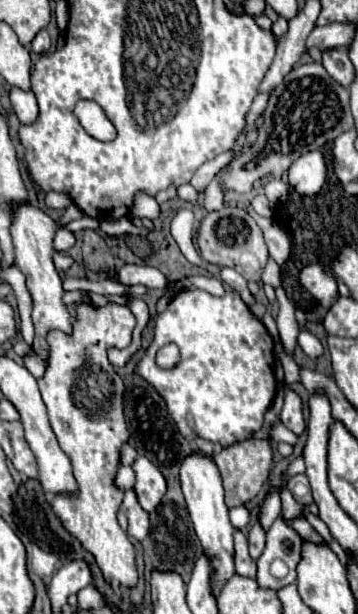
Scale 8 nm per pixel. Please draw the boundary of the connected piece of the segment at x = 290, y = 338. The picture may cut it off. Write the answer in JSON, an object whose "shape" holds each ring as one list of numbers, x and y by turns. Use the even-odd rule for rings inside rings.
{"shape":[[282,286,276,288,276,300,280,304,280,310,278,310,278,316,276,316,278,332,280,332,280,338,282,338,284,350,288,354,292,354,292,350,298,344,296,340,298,340,298,332,300,332,300,326,298,326,296,316,294,316,294,304,286,298,286,292,284,292]]}

